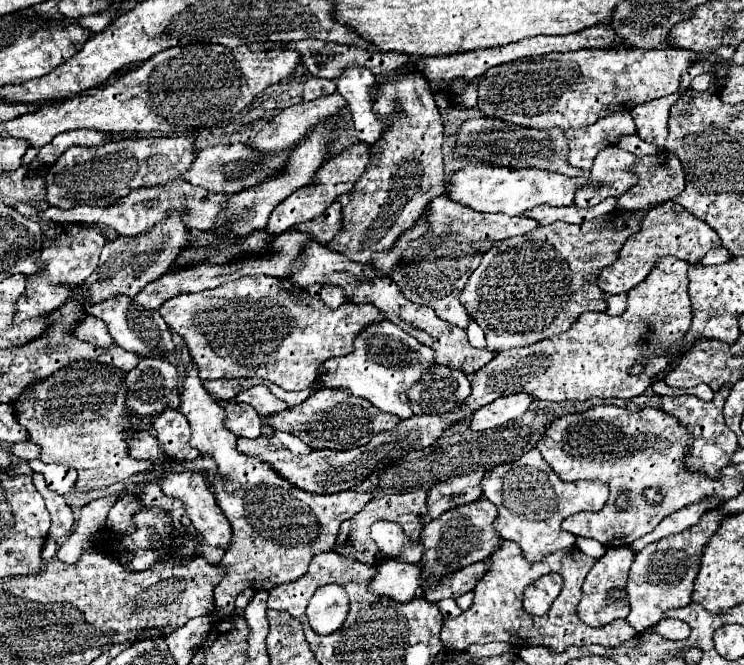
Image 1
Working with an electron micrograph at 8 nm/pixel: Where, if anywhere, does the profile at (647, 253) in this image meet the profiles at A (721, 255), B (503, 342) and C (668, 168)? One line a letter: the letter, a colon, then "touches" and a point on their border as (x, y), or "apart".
A: touches (707, 252)
B: touches (621, 249)
C: touches (664, 202)

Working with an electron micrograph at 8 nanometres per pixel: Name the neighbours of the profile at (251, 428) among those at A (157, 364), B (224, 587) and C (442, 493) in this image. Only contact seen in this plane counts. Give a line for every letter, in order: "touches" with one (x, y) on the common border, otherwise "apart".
A: apart
B: touches (224, 424)
C: apart

